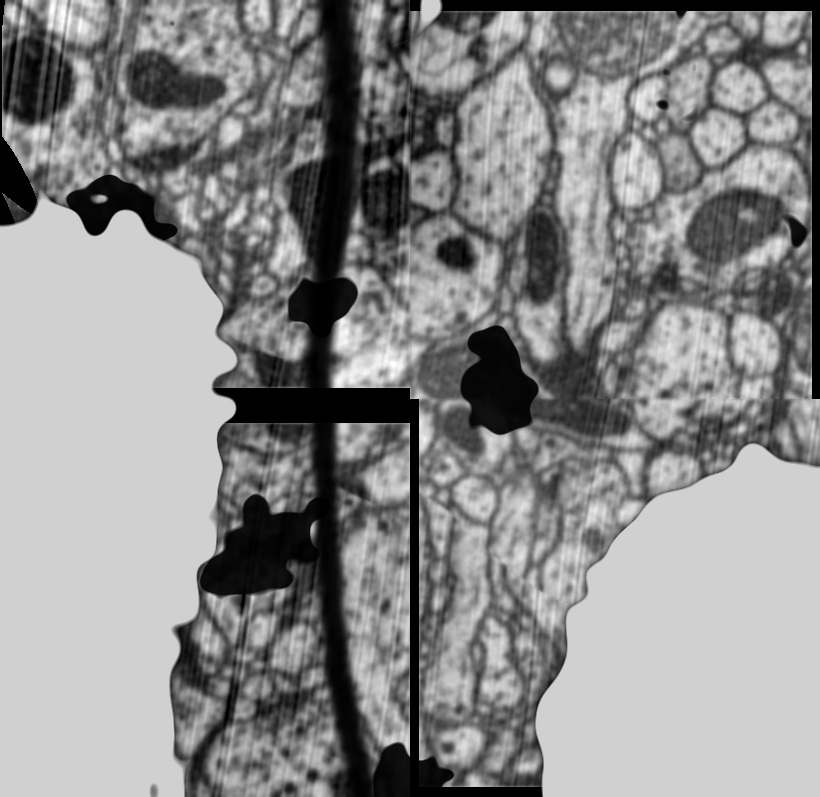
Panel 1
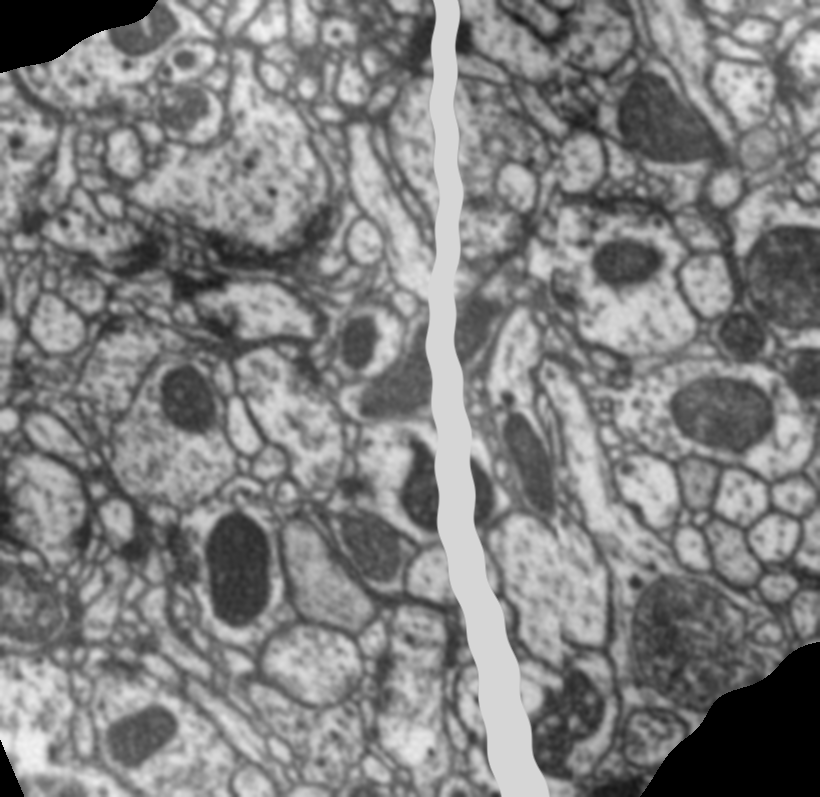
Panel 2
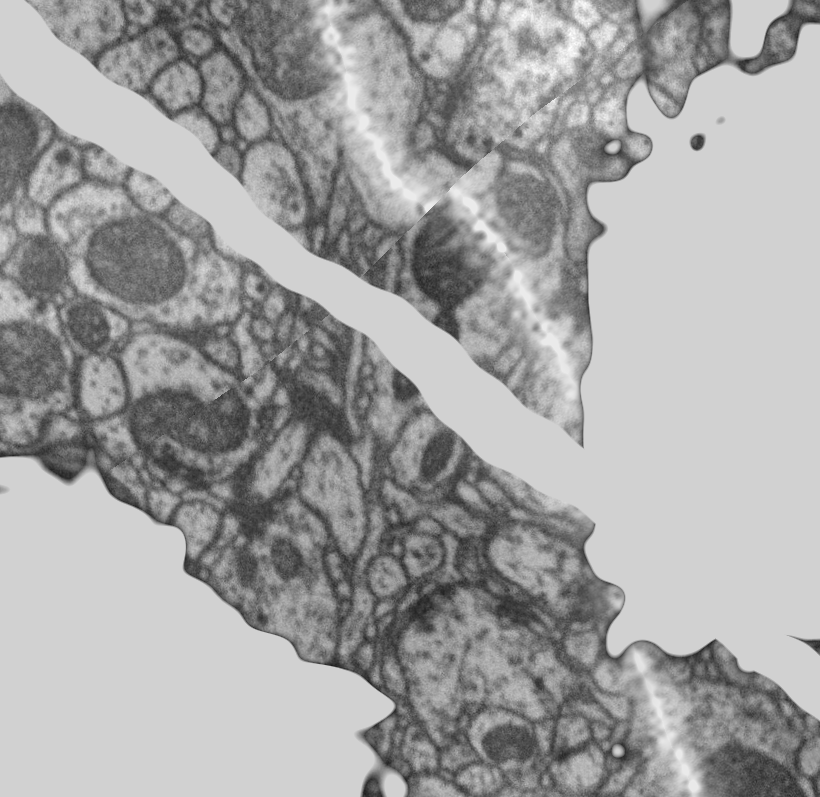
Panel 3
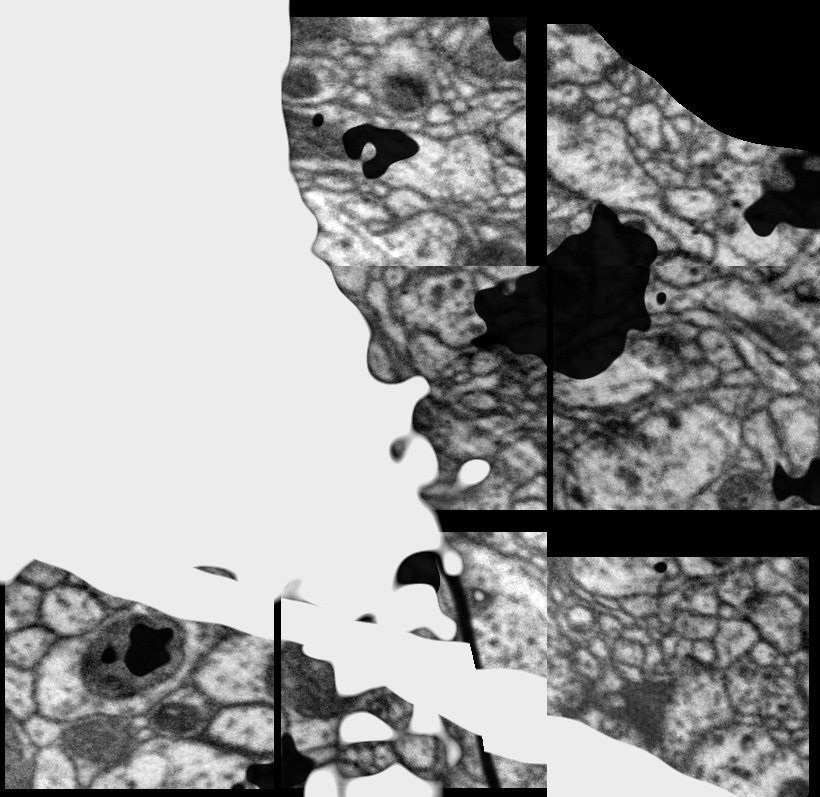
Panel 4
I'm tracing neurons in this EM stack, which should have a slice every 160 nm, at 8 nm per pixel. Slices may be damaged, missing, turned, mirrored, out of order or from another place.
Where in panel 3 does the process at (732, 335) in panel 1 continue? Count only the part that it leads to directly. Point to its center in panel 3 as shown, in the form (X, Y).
(102, 391)

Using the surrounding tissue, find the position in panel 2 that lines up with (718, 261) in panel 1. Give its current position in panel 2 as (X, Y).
(693, 381)

